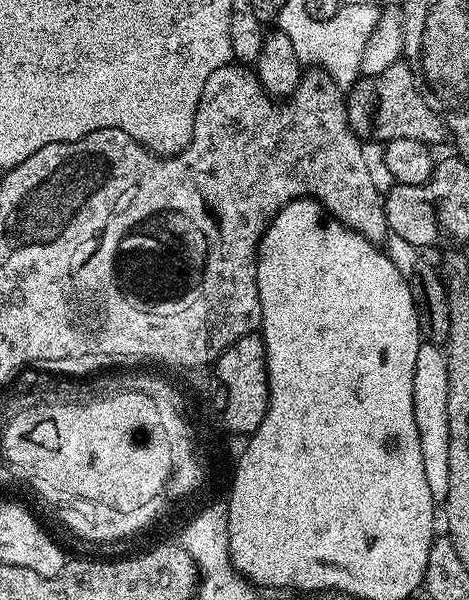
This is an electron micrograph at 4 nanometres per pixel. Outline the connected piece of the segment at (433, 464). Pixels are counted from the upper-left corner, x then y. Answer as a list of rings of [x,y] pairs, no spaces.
[[[423,341],[415,353],[415,376],[412,380],[412,411],[415,414],[416,430],[420,435],[420,450],[423,454],[423,471],[426,472],[427,487],[435,503],[443,503],[448,492],[448,448],[450,427],[448,426],[447,365],[444,350]]]

